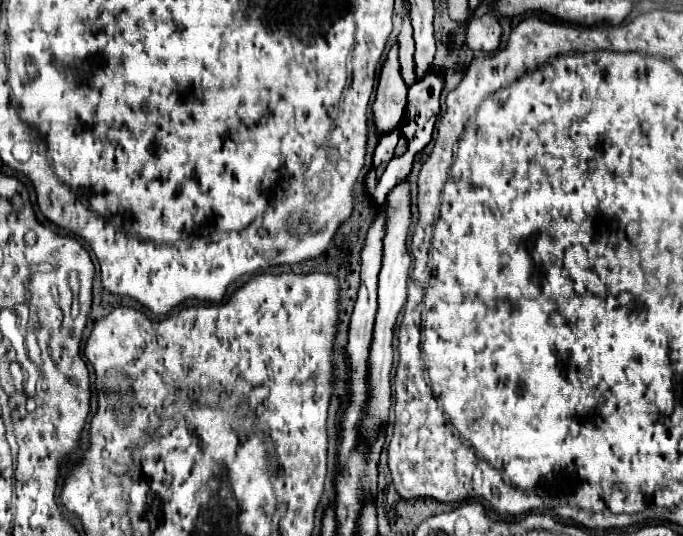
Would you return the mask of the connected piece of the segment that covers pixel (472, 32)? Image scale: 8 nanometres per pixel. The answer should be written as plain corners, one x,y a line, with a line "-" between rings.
487,13
481,17
471,17
465,31
465,45
473,51
493,53
501,41
501,25
495,15

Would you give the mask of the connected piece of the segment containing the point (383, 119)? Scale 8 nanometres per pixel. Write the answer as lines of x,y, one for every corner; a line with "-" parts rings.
395,43
387,55
387,61
383,63
377,97
373,103
373,115
375,125
379,133
387,133
387,129
393,129
399,125
407,101
407,85
403,85
401,73
399,73
399,57
397,57
399,43

